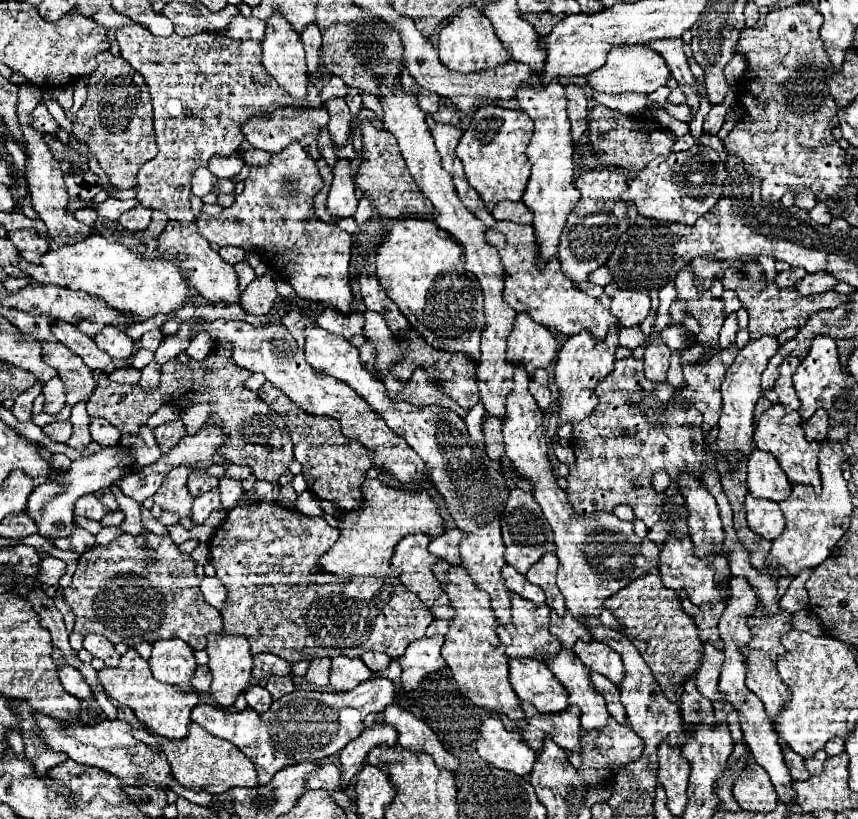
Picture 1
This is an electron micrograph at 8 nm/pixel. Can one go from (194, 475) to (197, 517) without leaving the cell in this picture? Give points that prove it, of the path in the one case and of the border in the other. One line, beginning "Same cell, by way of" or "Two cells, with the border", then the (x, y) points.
Two cells, with the border (194, 499), (197, 496), (205, 495), (207, 492), (213, 491), (215, 488), (218, 487)

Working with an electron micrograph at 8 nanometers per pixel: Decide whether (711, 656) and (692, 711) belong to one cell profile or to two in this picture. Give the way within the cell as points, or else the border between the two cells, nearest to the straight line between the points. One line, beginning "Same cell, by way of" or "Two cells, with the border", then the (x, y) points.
Two cells, with the border (696, 673), (697, 690), (699, 690), (699, 692), (703, 696), (705, 696), (705, 698), (709, 698), (709, 700), (712, 701)

